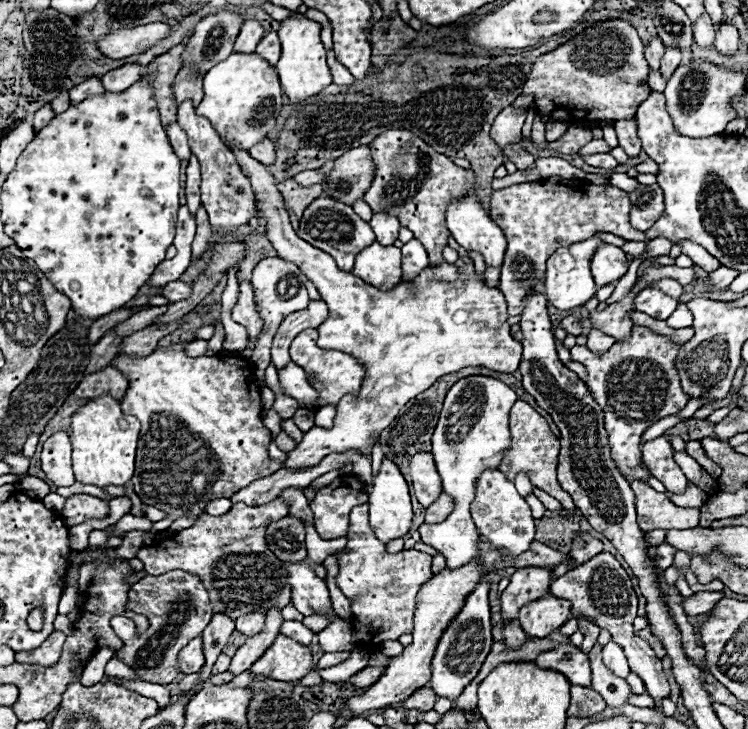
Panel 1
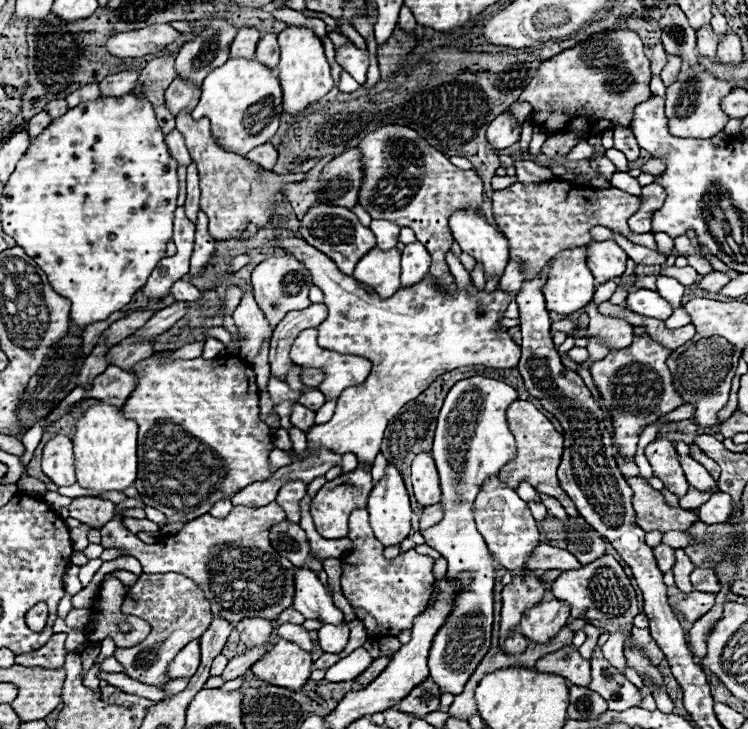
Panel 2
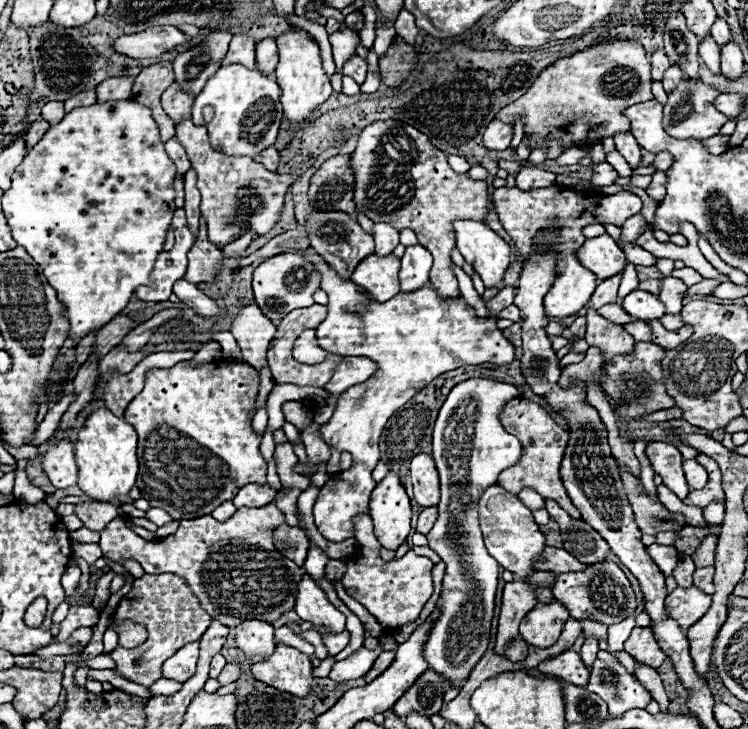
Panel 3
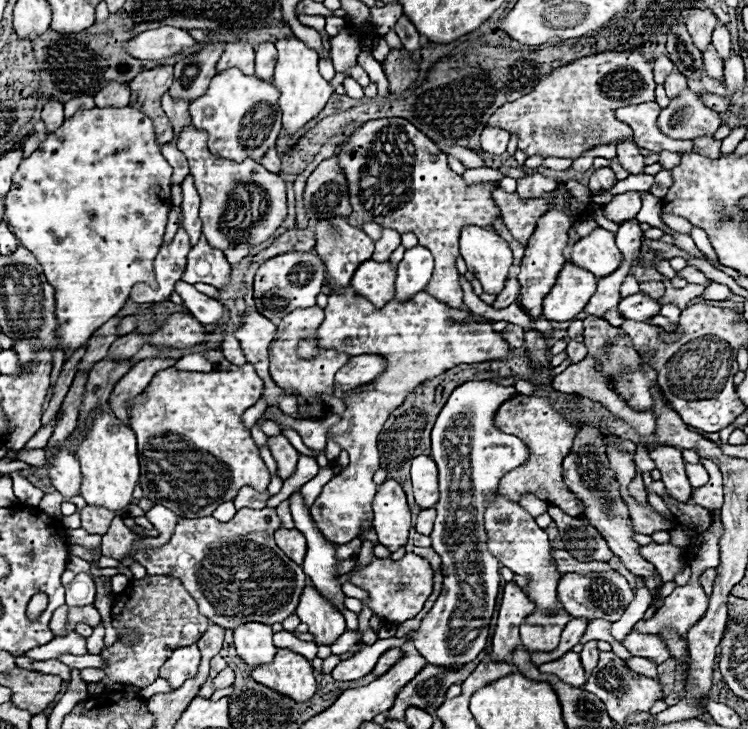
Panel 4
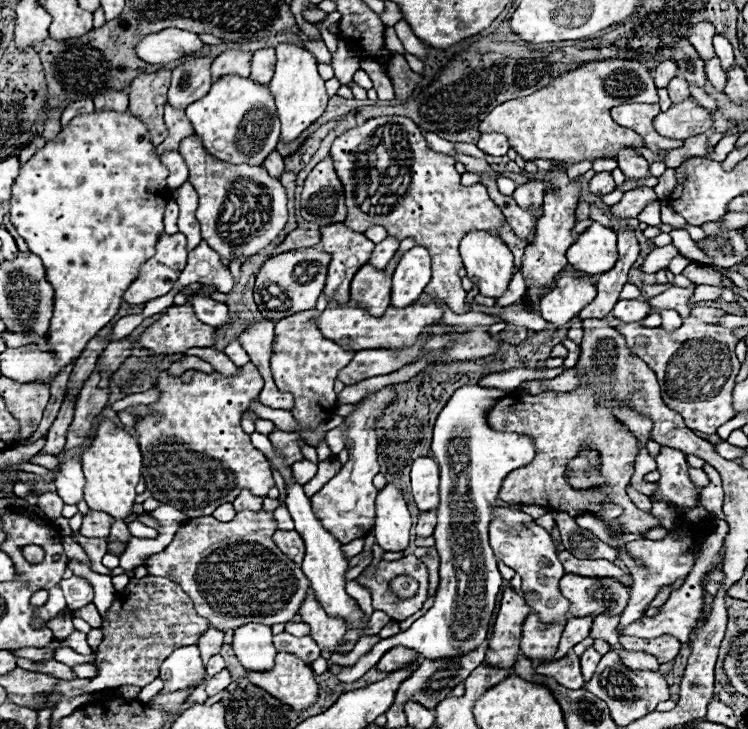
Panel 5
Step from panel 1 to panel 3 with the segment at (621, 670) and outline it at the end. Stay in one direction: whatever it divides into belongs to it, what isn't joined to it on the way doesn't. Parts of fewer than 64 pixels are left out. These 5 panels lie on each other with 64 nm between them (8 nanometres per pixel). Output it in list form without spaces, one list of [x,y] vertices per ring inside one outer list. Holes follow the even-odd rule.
[[[640,604],[638,608],[636,608],[636,612],[630,616],[630,618],[626,618],[624,622],[620,622],[620,624],[614,624],[614,626],[610,626],[608,628],[608,654],[612,654],[614,658],[616,658],[616,654],[618,652],[622,652],[624,650],[624,642],[628,640],[628,636],[630,636],[630,632],[632,632],[632,628],[636,626],[636,622],[634,622],[634,616],[636,614],[640,614],[640,612],[644,612],[644,604]]]

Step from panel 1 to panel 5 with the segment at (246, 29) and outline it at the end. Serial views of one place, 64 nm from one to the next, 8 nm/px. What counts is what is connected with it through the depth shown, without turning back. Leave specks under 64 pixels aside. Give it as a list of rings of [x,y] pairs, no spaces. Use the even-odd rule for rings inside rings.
[[[226,50],[212,64],[212,80],[220,78],[224,74],[232,74],[232,72],[242,74],[246,78],[246,76],[250,76],[250,62],[252,62],[252,52]]]

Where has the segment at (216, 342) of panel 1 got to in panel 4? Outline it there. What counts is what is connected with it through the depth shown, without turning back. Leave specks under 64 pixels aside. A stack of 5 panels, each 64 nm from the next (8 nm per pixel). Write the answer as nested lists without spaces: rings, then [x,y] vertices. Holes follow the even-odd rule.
[[[198,352],[198,354],[188,354],[182,360],[178,360],[176,368],[180,368],[180,370],[208,370],[208,368],[214,368],[214,366],[208,362],[206,354]]]

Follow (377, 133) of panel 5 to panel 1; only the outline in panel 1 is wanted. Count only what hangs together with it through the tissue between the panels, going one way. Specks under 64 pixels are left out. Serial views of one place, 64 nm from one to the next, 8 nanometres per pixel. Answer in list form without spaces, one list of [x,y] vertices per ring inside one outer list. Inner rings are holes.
[[[388,130],[374,138],[370,142],[372,146],[372,158],[376,162],[376,178],[372,180],[372,186],[366,190],[364,200],[370,204],[372,212],[374,210],[384,210],[388,214],[396,214],[402,226],[414,232],[414,238],[420,240],[430,256],[430,266],[436,266],[442,262],[442,248],[448,244],[448,228],[446,228],[446,206],[450,200],[476,194],[476,182],[472,170],[464,170],[456,164],[450,162],[448,156],[436,154],[426,142],[420,142],[416,134],[408,134],[408,130]]]

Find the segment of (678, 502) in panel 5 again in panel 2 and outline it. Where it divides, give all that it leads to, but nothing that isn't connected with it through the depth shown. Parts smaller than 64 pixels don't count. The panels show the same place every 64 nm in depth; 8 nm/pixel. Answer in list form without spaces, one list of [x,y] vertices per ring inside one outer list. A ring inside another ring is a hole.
[[[656,438],[646,446],[644,454],[654,470],[654,476],[660,478],[670,492],[674,492],[676,496],[684,496],[690,484],[686,482],[684,472],[678,464],[678,454],[674,444],[668,442],[666,438]]]

